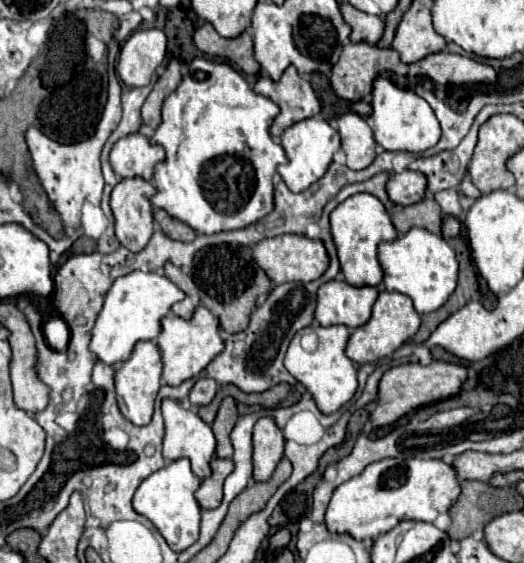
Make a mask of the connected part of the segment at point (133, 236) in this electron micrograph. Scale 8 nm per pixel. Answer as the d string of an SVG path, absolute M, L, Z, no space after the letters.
M125 178L111 192L115 236L131 252L141 252L153 234L151 196L155 186L143 178Z

